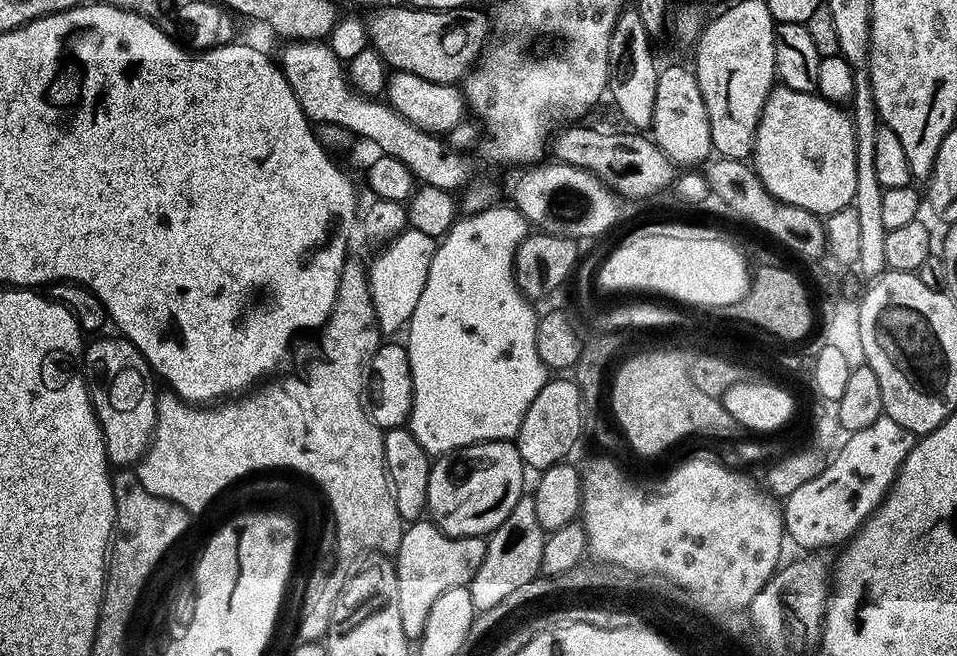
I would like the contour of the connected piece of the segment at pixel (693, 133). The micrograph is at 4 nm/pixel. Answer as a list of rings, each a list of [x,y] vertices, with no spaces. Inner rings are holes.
[[[672,64],[669,68],[660,68],[660,77],[654,90],[654,118],[650,136],[676,166],[700,166],[713,155],[706,102],[702,102],[702,90],[698,90],[696,74],[691,67]]]

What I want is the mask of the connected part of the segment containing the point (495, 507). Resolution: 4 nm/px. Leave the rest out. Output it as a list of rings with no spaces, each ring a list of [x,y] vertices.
[[[484,440],[459,449],[457,456],[437,456],[430,470],[427,511],[446,534],[487,537],[506,522],[506,514],[525,495],[524,472],[524,459],[512,440]]]

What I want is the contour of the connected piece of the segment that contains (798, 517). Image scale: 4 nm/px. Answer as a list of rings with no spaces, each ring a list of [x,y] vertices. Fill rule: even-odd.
[[[881,414],[866,430],[851,433],[848,441],[827,461],[825,469],[816,478],[811,478],[804,486],[798,487],[789,496],[783,497],[784,530],[789,541],[792,540],[800,550],[824,550],[827,544],[839,545],[847,541],[859,529],[860,525],[871,516],[873,509],[883,500],[885,493],[896,481],[906,454],[910,454],[914,437],[906,426],[898,426],[894,418]]]

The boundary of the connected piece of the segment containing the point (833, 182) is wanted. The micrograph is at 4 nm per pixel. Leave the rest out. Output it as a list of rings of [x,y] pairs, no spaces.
[[[783,86],[773,87],[756,124],[751,163],[757,180],[781,204],[810,210],[815,216],[827,218],[849,207],[856,199],[856,142],[851,115],[841,105],[823,100],[816,92],[799,92]]]

